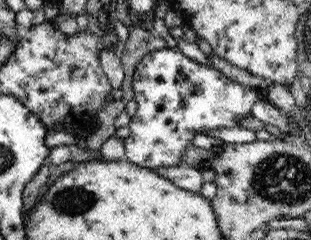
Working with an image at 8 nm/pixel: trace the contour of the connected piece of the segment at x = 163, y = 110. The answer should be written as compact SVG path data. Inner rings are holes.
M160 49L148 53L137 65L134 71L134 99L138 110L131 116L129 124L130 135L124 138L125 156L127 161L140 167L152 170L159 167L172 167L181 163L184 148L192 144L196 135L203 135L203 130L215 128L242 127L239 118L252 116L254 103L264 99L262 92L254 92L226 77L213 66L200 65L182 54L179 49Z

